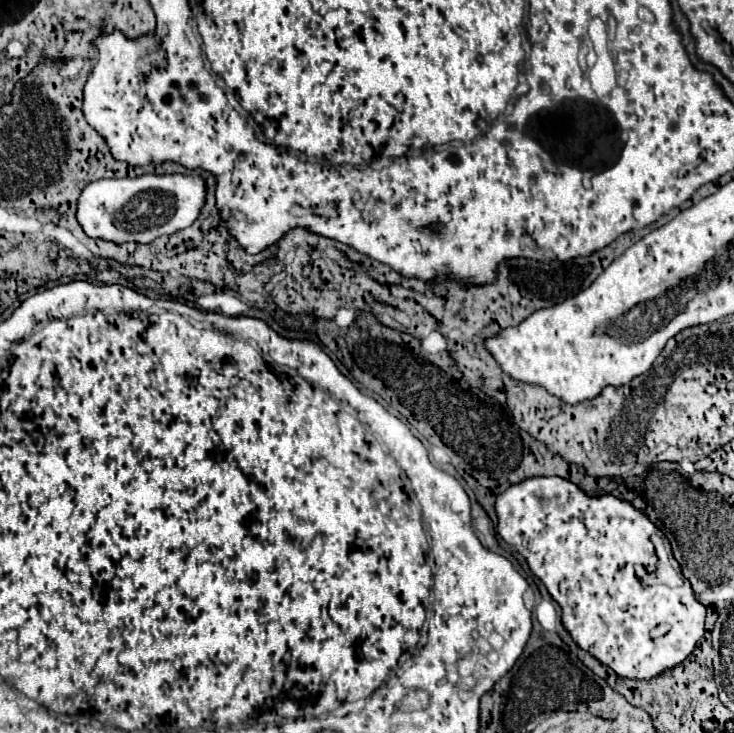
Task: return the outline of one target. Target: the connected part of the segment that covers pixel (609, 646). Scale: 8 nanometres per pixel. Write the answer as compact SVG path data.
M559 476L527 478L527 482L519 482L499 494L495 508L499 514L497 534L507 544L515 546L515 550L527 560L533 574L547 586L549 594L563 610L563 624L571 638L583 650L591 652L601 664L607 664L623 678L649 680L667 668L675 668L693 652L697 640L705 632L705 606L701 606L693 596L689 580L685 586L685 578L675 558L671 558L671 564L677 568L677 574L669 584L645 584L635 576L637 564L653 570L657 562L655 548L651 544L655 526L643 512L611 494L587 498L579 486Z

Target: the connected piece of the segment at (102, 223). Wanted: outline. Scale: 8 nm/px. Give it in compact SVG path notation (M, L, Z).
M145 174L139 178L121 178L121 180L101 178L83 188L77 202L75 218L89 238L109 240L113 244L125 244L125 242L149 244L159 236L167 236L191 226L193 220L199 216L203 204L205 204L205 180L201 176L193 178L183 174L165 174L165 176Z

